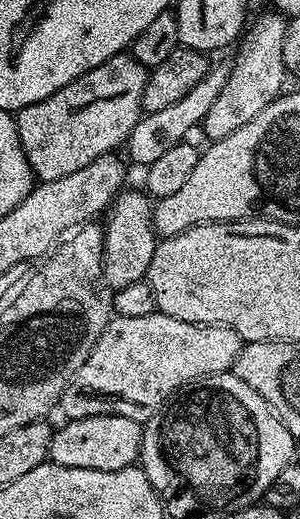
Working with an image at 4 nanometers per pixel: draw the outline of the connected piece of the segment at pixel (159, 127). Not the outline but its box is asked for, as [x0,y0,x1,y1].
[124,64,229,167]

